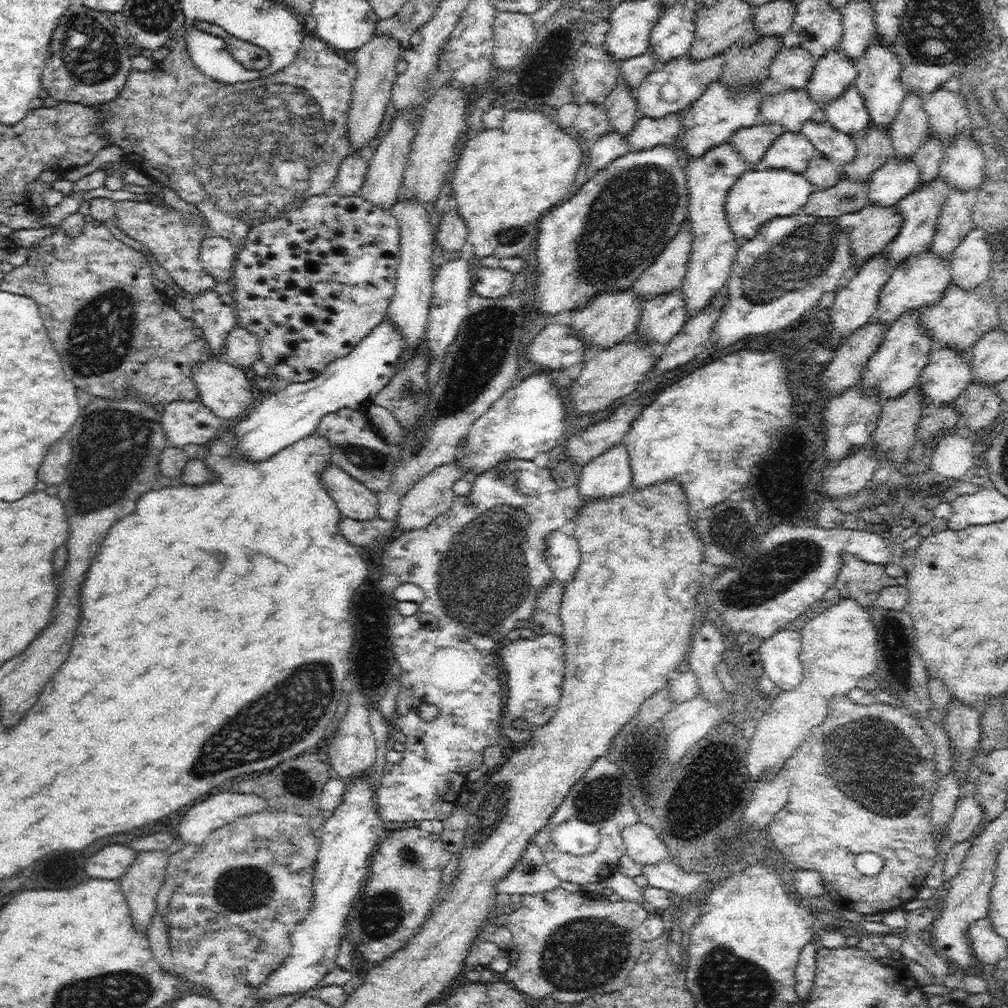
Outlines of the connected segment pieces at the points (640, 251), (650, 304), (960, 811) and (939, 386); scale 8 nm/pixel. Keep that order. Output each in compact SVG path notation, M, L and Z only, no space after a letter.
M656 144L648 150L630 151L588 180L580 192L556 206L538 224L535 305L541 315L556 316L565 310L582 309L600 292L632 288L637 278L676 237L689 214L689 191L680 148Z
M681 290L650 296L641 300L641 305L642 320L636 333L648 344L670 342L691 317Z
M962 798L956 804L952 820L947 824L947 834L955 845L962 840L970 840L971 835L975 835L983 822L983 806L976 801L976 798Z
M939 346L930 351L928 364L920 373L918 385L923 392L925 402L940 406L940 404L949 404L955 401L972 381L971 351L959 352L949 346Z

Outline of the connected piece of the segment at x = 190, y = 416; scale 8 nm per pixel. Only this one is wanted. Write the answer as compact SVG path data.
M174 400L174 402L165 405L163 413L160 415L168 443L174 447L184 447L189 444L206 446L219 435L226 425L226 422L218 418L201 400L194 400L194 402Z

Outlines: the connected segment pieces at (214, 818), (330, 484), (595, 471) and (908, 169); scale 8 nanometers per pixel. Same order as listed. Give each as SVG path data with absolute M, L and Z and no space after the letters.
M220 792L208 800L186 810L176 833L187 844L199 848L216 828L230 824L238 816L263 812L268 808L266 800L254 794L232 794Z
M330 462L323 470L323 483L342 517L365 521L377 516L377 494L336 463Z
M623 442L616 444L612 448L608 448L606 452L602 452L600 456L596 456L591 462L588 462L581 468L581 475L579 476L579 500L586 502L586 500L596 500L596 498L612 498L626 492L632 492L632 469L630 467L630 457Z
M912 156L904 160L892 158L872 173L868 191L870 204L894 207L920 184L920 170Z

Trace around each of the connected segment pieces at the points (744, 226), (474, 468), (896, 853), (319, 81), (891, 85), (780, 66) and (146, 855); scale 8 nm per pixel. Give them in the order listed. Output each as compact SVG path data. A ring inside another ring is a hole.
M750 169L740 176L726 198L726 218L738 244L757 236L760 226L776 216L790 216L801 212L814 192L804 173L783 169Z
M538 370L537 374L532 374L524 378L524 380L517 387L509 387L494 404L490 408L488 408L488 412L484 412L480 418L476 419L472 426L470 427L468 436L466 438L466 446L464 446L464 450L459 453L459 464L467 470L468 474L471 475L471 478L482 474L482 472L486 472L486 470L490 470L490 468L498 467L503 461L513 460L513 459L522 459L522 460L530 460L534 461L537 454L540 452L550 452L552 448L558 444L558 440L560 440L560 436L564 434L564 418L566 418L565 412L567 412L567 407L562 403L562 397L560 397L560 393L558 387L555 387L551 382L551 373L548 370Z
M837 696L829 703L830 710L827 718L820 725L815 726L808 738L797 747L793 755L786 762L788 778L791 780L788 803L776 812L772 824L766 828L767 840L773 841L773 847L781 852L784 862L789 861L804 870L815 870L820 873L830 898L844 909L856 910L860 914L876 914L889 909L903 909L905 903L916 899L918 891L924 887L924 880L934 866L938 856L937 840L931 823L932 798L936 793L938 779L941 773L936 769L934 745L932 739L923 730L918 719L909 714L903 707L888 705L886 703L873 703L864 705L854 703L846 696ZM860 852L876 852L884 858L882 872L874 876L860 874L856 868L856 856Z
M313 33L305 35L296 58L282 70L269 77L254 79L241 83L222 83L200 72L192 63L188 55L188 45L184 36L175 36L176 43L170 47L170 52L163 61L155 62L155 67L149 71L132 69L124 88L120 90L114 100L106 104L94 105L100 111L98 135L106 137L110 144L119 146L123 150L123 160L132 164L134 169L144 173L152 182L160 183L163 188L172 188L182 200L196 205L210 228L210 233L216 237L230 239L243 244L253 224L276 219L292 209L298 209L306 198L315 195L324 195L333 187L342 160L351 154L352 148L348 138L347 122L348 111L351 105L353 82L357 75L357 64L343 59L335 48Z
M877 35L868 44L868 48L864 52L864 58L856 65L858 74L854 85L862 95L868 109L870 115L869 124L871 126L886 126L890 129L907 92L905 84L901 81L903 67L901 60L892 48L883 45L883 42L881 42L881 39Z
M782 45L769 66L770 81L775 88L805 88L817 59L800 45Z
M164 850L136 851L136 860L132 860L128 870L118 879L135 929L140 933L147 933L156 912L156 896L166 880L169 858L170 854Z

